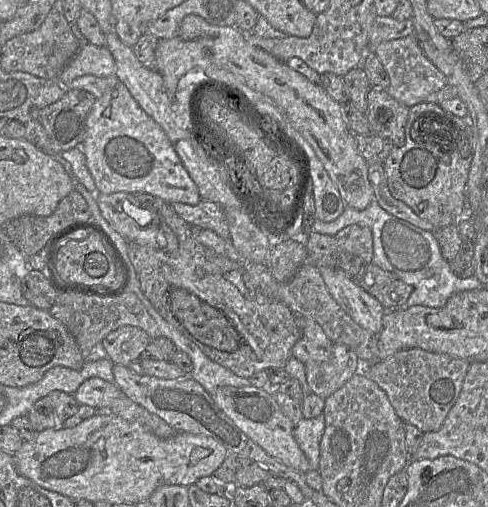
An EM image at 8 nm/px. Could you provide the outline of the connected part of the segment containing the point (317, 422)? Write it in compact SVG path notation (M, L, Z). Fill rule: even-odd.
M325 417L302 418L294 428L294 437L305 454L310 470L319 471L320 443L325 431Z

